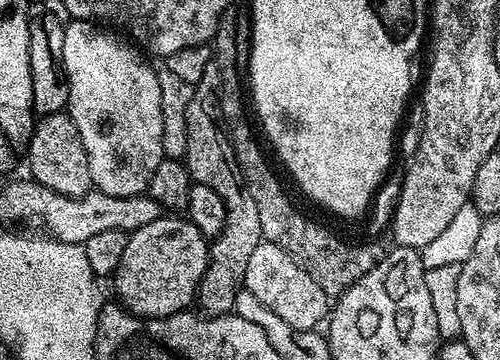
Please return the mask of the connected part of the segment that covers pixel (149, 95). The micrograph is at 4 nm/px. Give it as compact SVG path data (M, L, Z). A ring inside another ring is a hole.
M70 19L66 23L63 66L69 80L67 111L79 126L93 188L103 194L139 196L148 189L155 166L166 159L158 69L152 68L132 43L112 34L117 35L92 20Z

